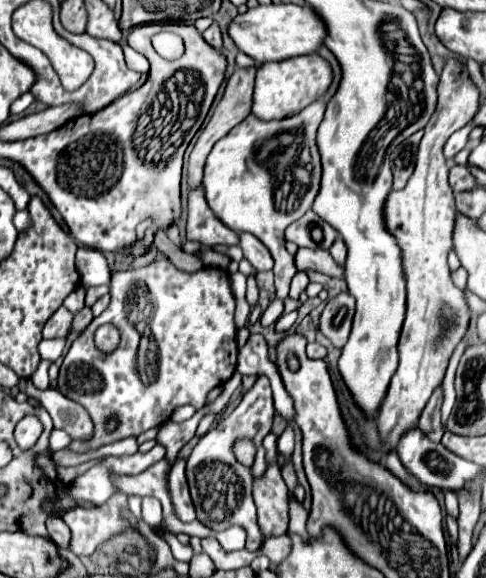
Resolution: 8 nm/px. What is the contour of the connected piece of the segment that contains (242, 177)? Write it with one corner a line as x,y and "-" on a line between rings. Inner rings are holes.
315,101
301,113
285,117
281,121
263,121
251,113
233,131
217,141
205,163
203,189
215,217
235,233
247,231
251,235
257,235
275,259
273,273
277,299
267,307
267,311
263,311
263,327
275,323
283,313
283,299
287,297
289,283
297,273
293,255
289,255
285,249
283,231
313,205
313,199
319,191
321,163
315,147
315,133
323,119
323,113
323,101
-
303,171
309,173
309,185
305,187
299,183
299,175

